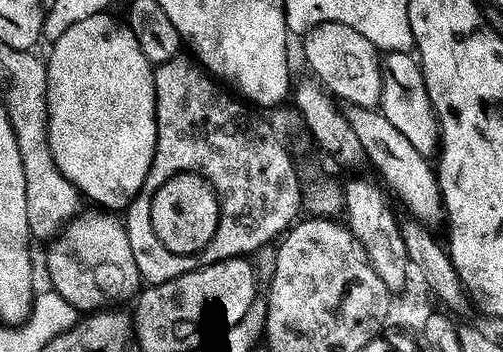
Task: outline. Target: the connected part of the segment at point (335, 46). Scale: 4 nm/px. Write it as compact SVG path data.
M323 21L306 30L303 41L303 57L312 69L314 80L332 98L347 101L348 106L374 109L381 99L381 53L361 31L353 31L351 25Z

